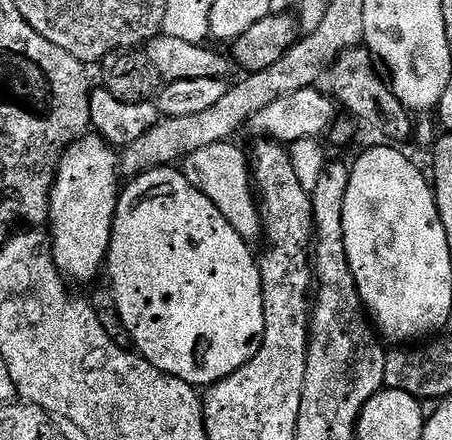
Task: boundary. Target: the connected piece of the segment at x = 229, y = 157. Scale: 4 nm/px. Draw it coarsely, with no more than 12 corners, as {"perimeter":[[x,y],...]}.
{"perimeter":[[232,141],[183,160],[185,179],[246,240],[263,227],[251,162]]}

